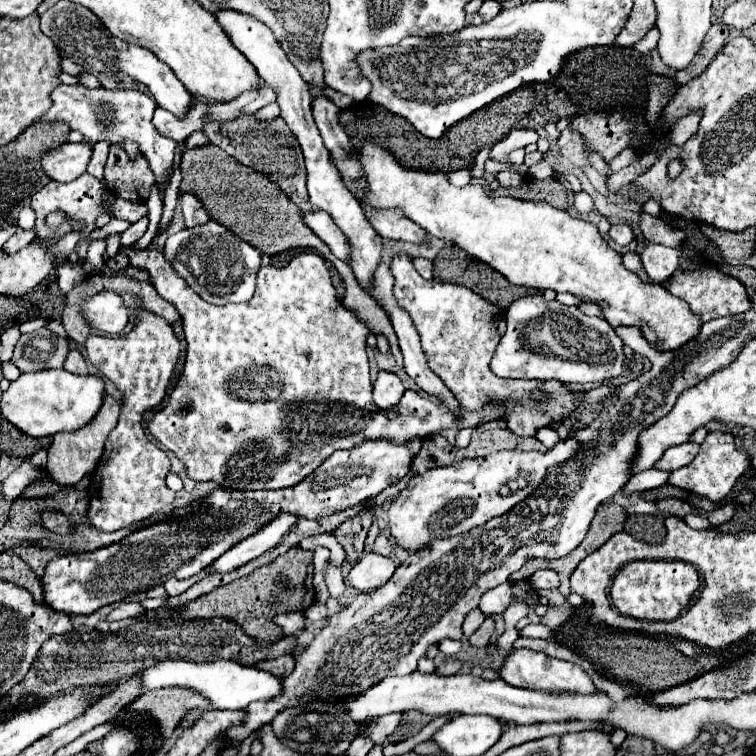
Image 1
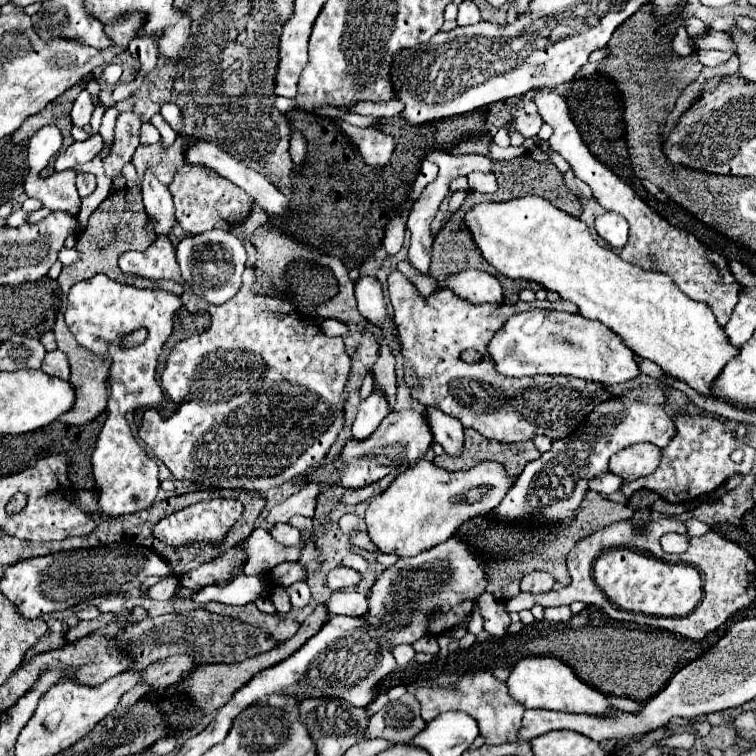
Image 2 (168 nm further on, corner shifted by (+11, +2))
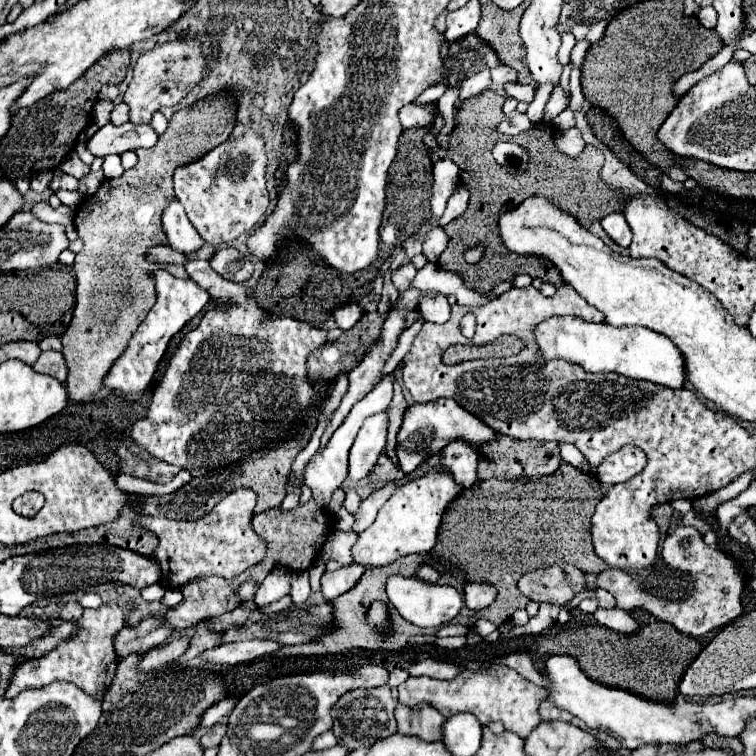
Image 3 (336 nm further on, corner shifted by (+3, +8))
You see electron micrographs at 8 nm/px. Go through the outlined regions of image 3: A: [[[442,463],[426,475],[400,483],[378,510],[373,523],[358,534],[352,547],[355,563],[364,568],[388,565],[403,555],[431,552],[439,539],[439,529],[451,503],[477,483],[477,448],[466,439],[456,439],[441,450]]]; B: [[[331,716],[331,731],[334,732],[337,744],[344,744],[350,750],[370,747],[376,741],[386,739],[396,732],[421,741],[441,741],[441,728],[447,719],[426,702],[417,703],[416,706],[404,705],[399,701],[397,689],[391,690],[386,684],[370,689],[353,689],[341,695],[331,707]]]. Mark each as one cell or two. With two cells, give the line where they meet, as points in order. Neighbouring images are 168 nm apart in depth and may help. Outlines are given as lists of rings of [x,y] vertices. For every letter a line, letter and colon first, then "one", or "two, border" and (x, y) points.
A: two, border (440, 467), (444, 467), (460, 484), (466, 487)
B: two, border (391, 690), (390, 693), (395, 704), (393, 716), (397, 731)

